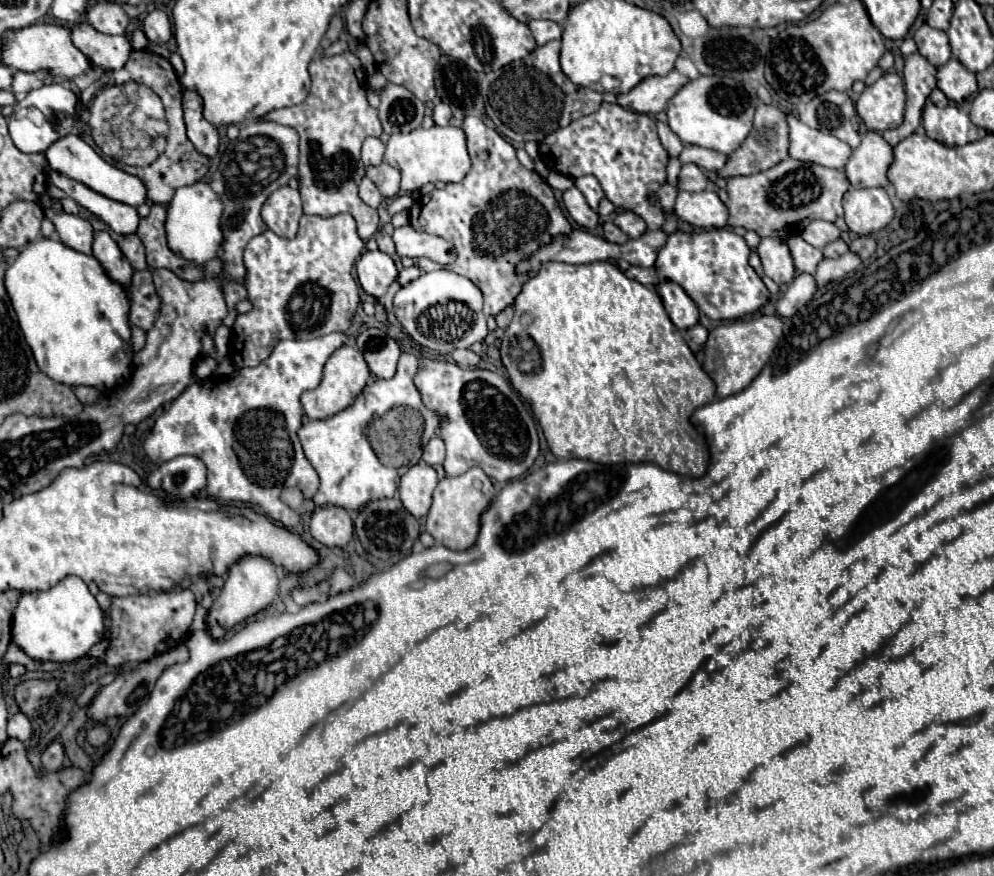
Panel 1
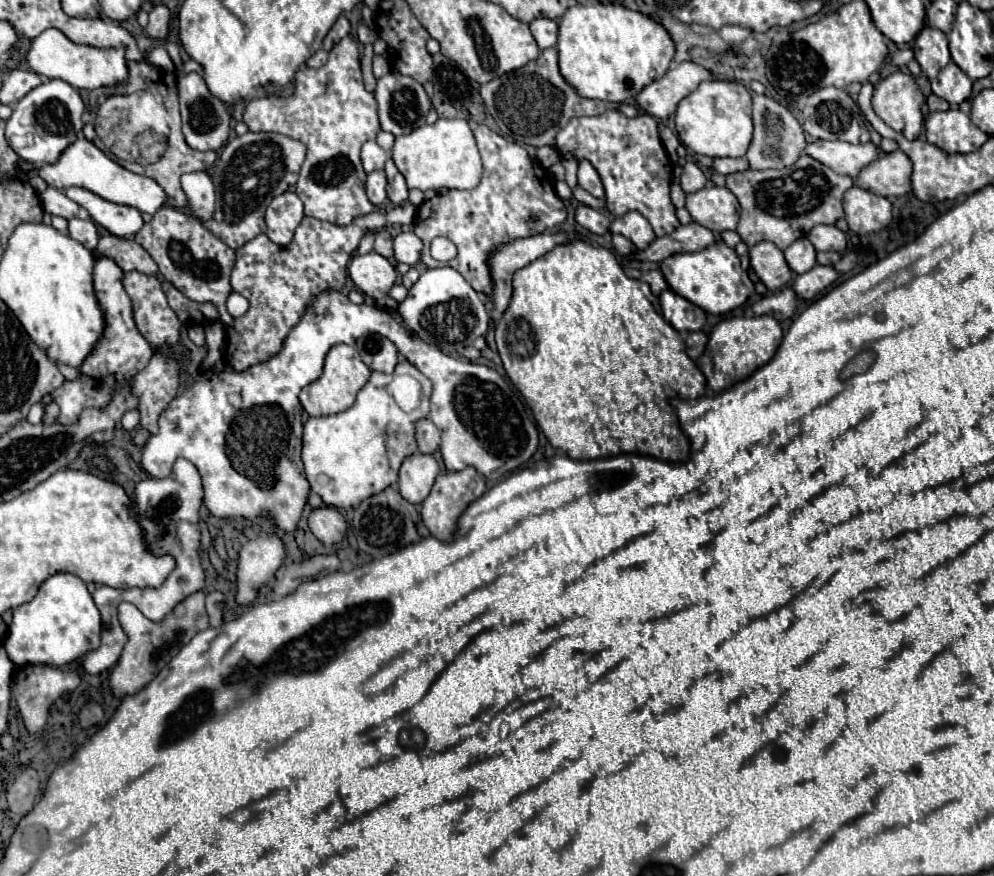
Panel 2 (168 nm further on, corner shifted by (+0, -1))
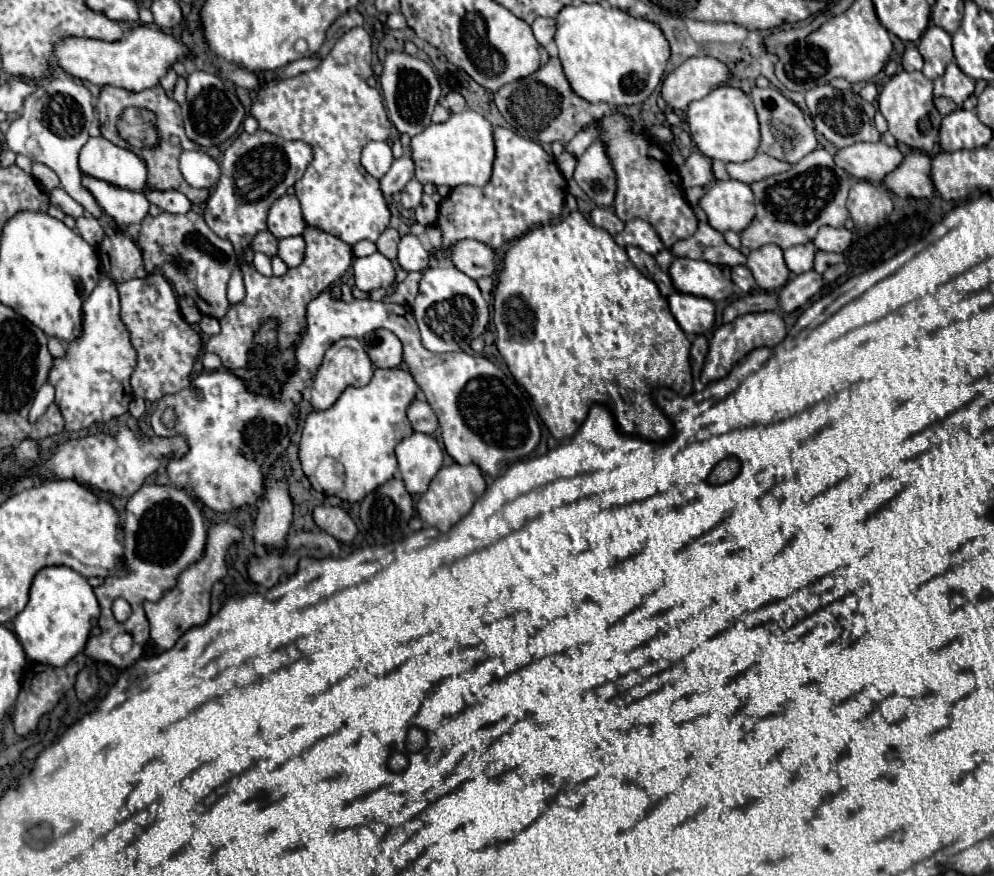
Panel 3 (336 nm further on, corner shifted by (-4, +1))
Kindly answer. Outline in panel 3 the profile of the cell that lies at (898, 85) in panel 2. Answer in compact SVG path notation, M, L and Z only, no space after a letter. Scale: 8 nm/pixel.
M901 70L889 78L889 82L883 86L877 102L879 102L879 112L885 116L885 120L889 124L889 132L899 142L903 142L915 150L923 150L923 152L933 150L933 146L937 142L937 134L939 134L941 114L937 112L937 108L933 104L933 82L931 80L927 80L921 72Z

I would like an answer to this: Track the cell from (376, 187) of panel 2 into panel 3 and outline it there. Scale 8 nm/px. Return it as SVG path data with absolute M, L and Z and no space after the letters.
M409 154L401 156L399 160L395 160L389 168L389 172L379 180L381 184L381 192L389 198L395 192L401 192L403 186L413 178L413 160Z

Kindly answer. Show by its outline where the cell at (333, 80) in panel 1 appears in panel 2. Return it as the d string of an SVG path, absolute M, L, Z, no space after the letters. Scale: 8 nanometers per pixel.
M345 36L339 44L335 44L335 48L329 52L329 60L325 66L321 68L299 68L297 74L295 74L295 92L293 96L287 96L287 98L279 98L279 96L265 96L265 98L253 98L247 106L245 106L245 112L243 112L243 122L249 126L251 132L277 132L277 134L285 134L293 140L299 140L307 146L307 158L301 166L301 172L299 172L299 180L297 180L297 186L295 186L295 192L297 196L301 198L301 202L305 204L305 216L311 216L311 218L317 218L317 220L325 220L325 222L331 222L335 226L347 226L351 224L357 216L363 216L363 214L369 214L369 212L383 212L383 208L379 206L373 206L365 194L365 170L361 166L361 160L359 160L359 152L361 152L361 146L369 140L369 138L375 138L377 132L381 130L379 128L379 120L377 120L377 102L373 98L371 92L365 90L363 86L363 78L361 78L361 54L359 54L359 46L355 42L353 36Z

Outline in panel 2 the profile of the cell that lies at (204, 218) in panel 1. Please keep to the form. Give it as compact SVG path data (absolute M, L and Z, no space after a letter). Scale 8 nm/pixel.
M189 172L181 176L181 188L189 198L193 216L199 220L211 218L215 206L215 186L207 172Z

